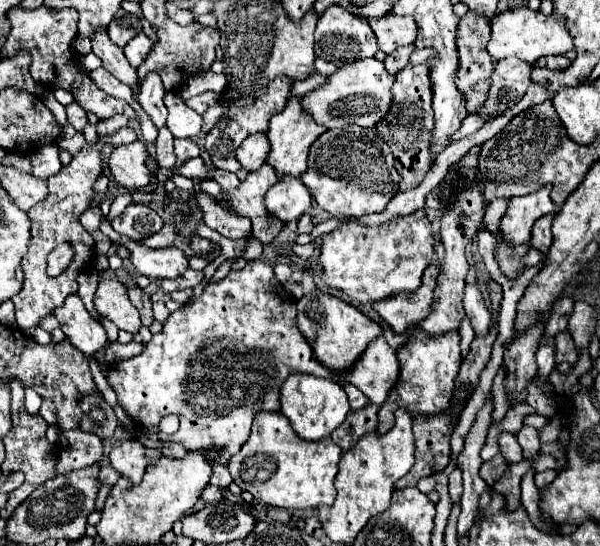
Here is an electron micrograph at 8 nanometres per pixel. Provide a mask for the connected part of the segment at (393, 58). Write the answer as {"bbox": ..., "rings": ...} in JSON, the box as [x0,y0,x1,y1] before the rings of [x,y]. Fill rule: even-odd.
{"bbox":[384,45,416,73],"rings":[[[410,45],[410,47],[400,47],[398,51],[390,53],[386,59],[384,59],[384,65],[388,69],[388,73],[398,73],[402,67],[408,65],[408,59],[410,59],[410,53],[414,51],[416,47]]]}

